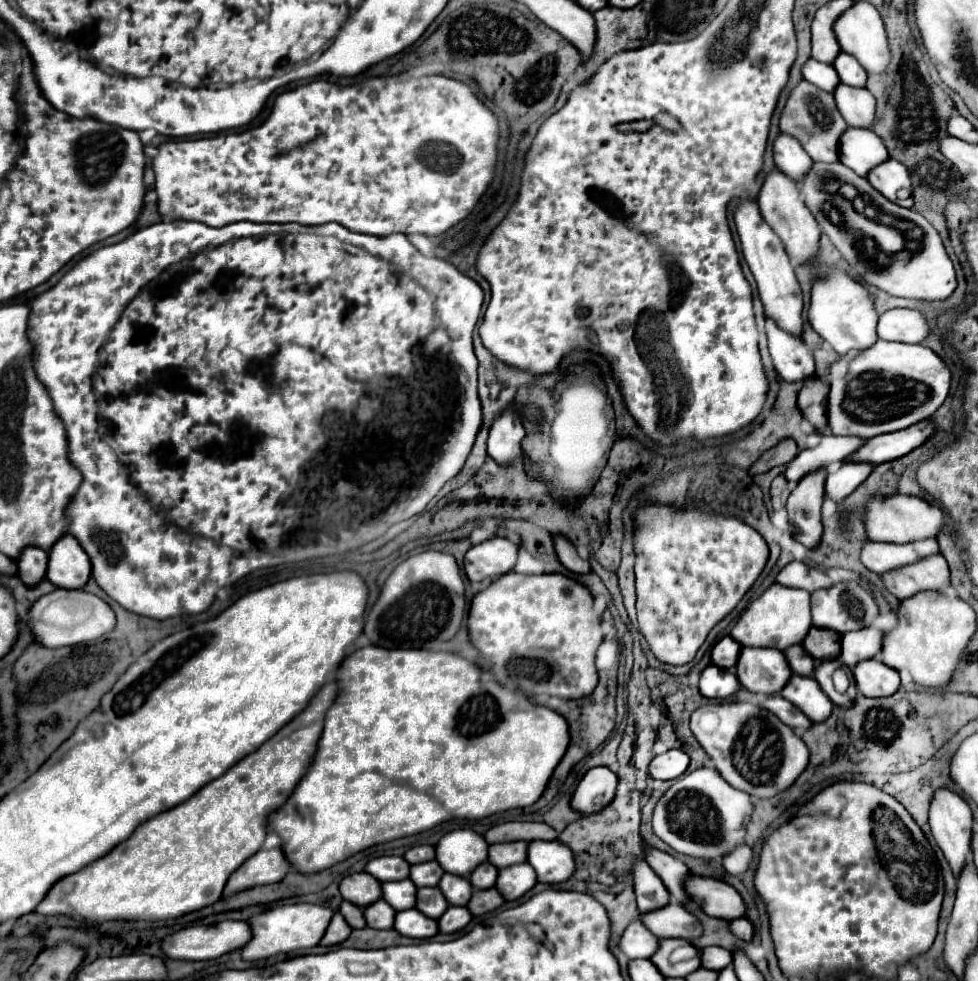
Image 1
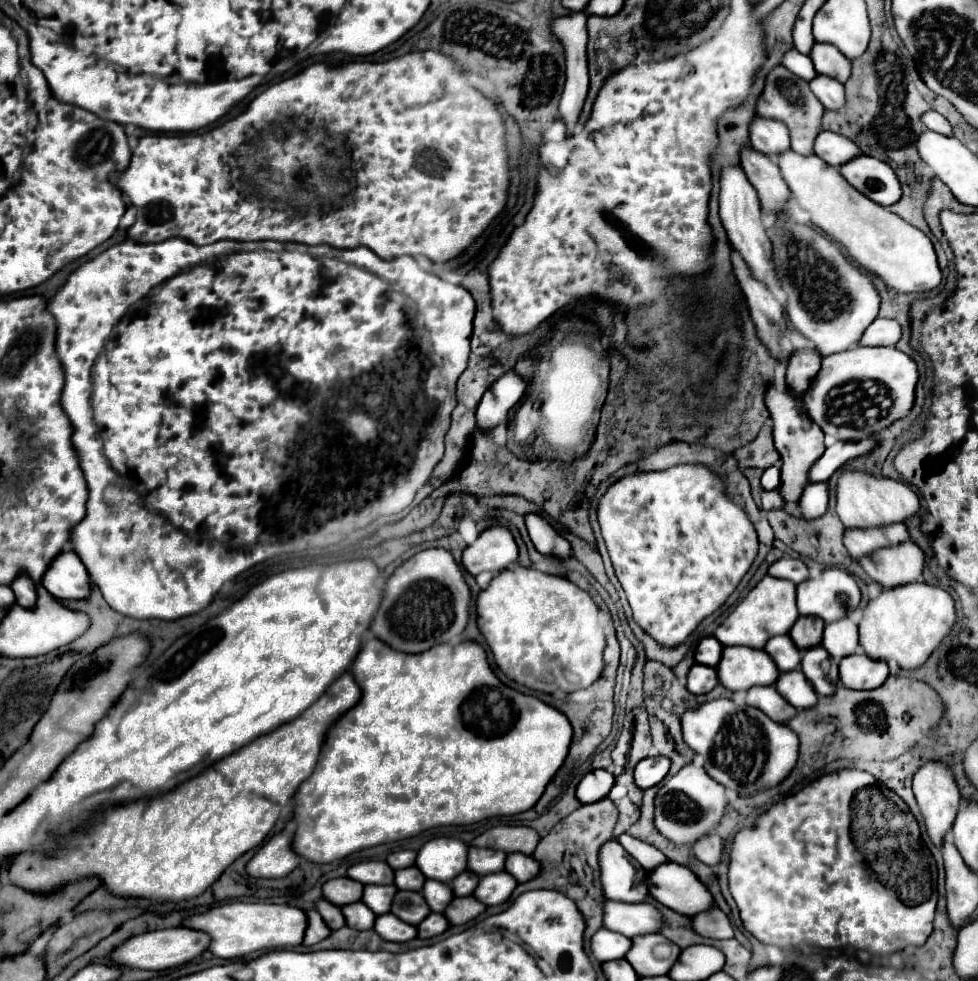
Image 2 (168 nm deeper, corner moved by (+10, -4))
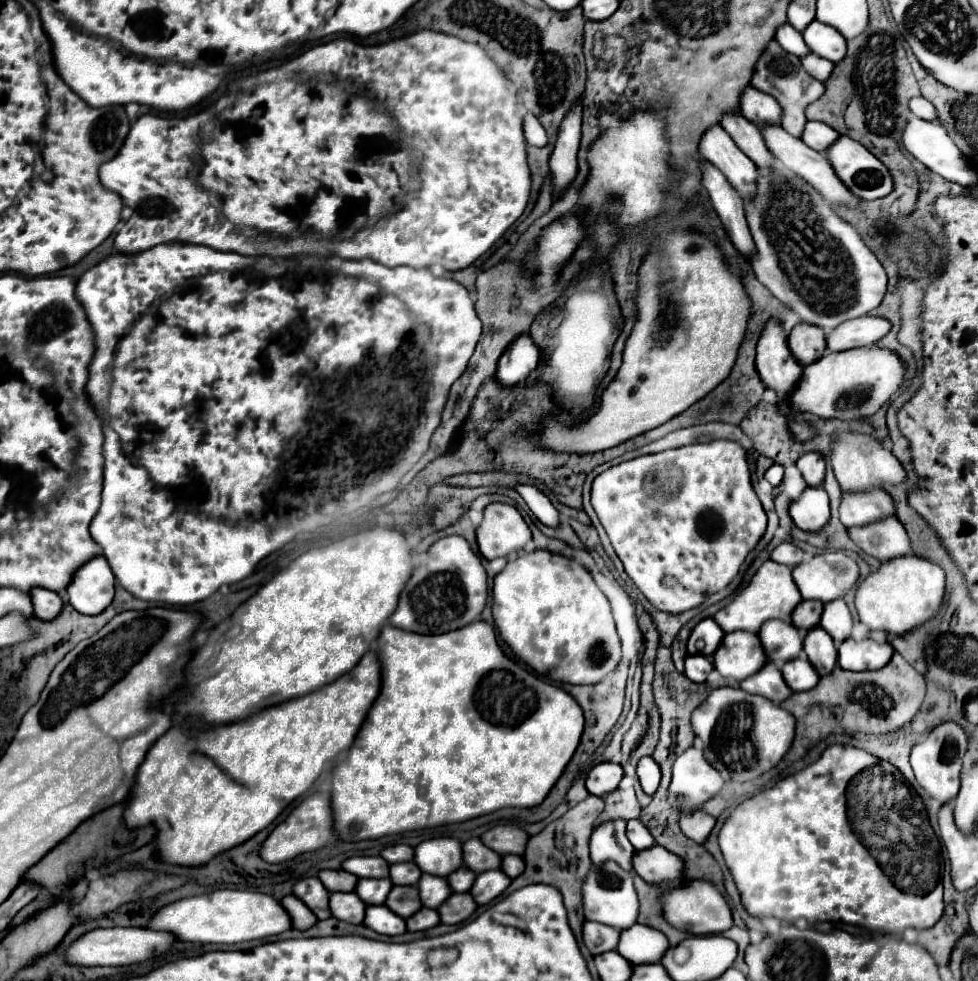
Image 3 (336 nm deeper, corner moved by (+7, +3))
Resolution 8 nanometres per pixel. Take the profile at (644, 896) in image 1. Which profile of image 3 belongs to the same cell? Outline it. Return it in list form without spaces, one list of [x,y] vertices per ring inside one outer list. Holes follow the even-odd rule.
[[[615,819],[615,821],[605,821],[597,825],[591,833],[593,837],[589,839],[591,847],[591,861],[595,865],[605,863],[607,859],[617,861],[625,871],[631,871],[631,859],[633,859],[633,845],[625,837],[625,821]]]

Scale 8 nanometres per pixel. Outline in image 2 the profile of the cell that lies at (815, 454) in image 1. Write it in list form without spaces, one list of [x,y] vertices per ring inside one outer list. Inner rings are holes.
[[[770,466],[764,470],[762,486],[764,490],[776,490],[780,486],[780,468],[778,466]]]

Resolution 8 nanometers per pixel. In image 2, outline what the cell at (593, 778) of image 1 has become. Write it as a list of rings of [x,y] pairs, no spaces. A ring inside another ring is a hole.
[[[592,770],[590,774],[586,774],[580,780],[580,784],[576,788],[576,798],[582,804],[598,802],[608,796],[612,786],[614,786],[614,776],[608,770]]]

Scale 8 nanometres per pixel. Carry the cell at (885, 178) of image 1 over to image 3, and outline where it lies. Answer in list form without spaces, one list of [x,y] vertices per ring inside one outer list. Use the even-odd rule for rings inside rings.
[[[841,135],[829,149],[827,149],[827,159],[833,165],[833,171],[837,173],[837,177],[843,181],[843,185],[853,191],[855,197],[869,201],[869,199],[879,199],[891,193],[893,189],[893,179],[887,171],[887,167],[875,157],[871,155],[865,147],[861,147],[857,141],[853,141],[851,137]]]

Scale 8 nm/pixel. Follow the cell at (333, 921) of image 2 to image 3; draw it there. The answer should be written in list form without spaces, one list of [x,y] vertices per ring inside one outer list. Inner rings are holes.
[[[305,877],[293,885],[293,895],[297,895],[317,919],[329,919],[329,891],[321,885],[317,877]]]

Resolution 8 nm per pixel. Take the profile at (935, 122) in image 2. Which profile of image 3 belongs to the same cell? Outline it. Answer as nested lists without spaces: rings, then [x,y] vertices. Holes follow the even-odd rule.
[[[913,97],[913,99],[909,99],[909,109],[911,109],[911,113],[913,113],[915,117],[919,117],[919,119],[925,119],[925,121],[937,119],[937,113],[935,113],[933,105],[931,105],[929,101],[925,101],[923,97]]]

